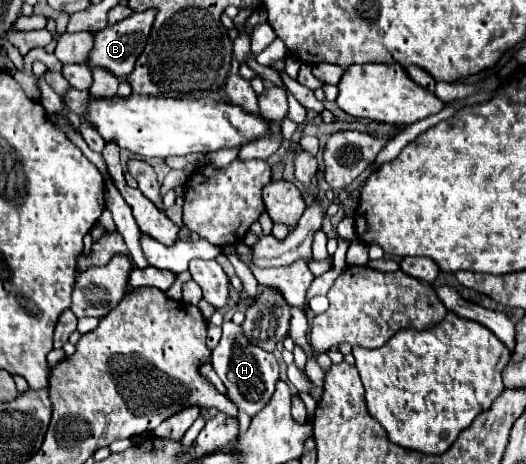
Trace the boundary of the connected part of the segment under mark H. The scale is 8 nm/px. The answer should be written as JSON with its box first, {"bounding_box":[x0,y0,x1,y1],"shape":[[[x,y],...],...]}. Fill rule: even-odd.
{"bounding_box":[211,320,279,416],"shape":[[[231,320],[223,322],[223,336],[217,348],[213,350],[211,364],[213,370],[219,374],[219,378],[223,380],[223,384],[227,386],[227,394],[231,402],[237,408],[245,410],[249,416],[255,416],[271,400],[275,392],[275,384],[279,380],[279,364],[273,354],[261,350],[259,346],[253,346],[245,338],[245,334],[241,334],[241,326],[233,324]]]}

